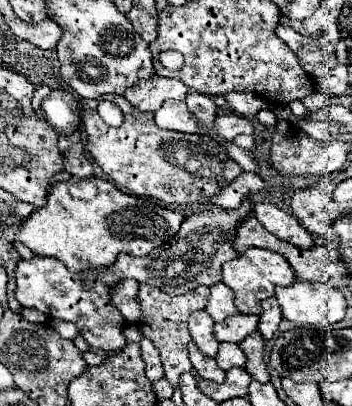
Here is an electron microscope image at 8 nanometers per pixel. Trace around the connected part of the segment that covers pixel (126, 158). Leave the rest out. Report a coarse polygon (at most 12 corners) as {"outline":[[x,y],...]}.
{"outline":[[83,99],[85,149],[135,196],[209,204],[243,170],[209,136]]}

